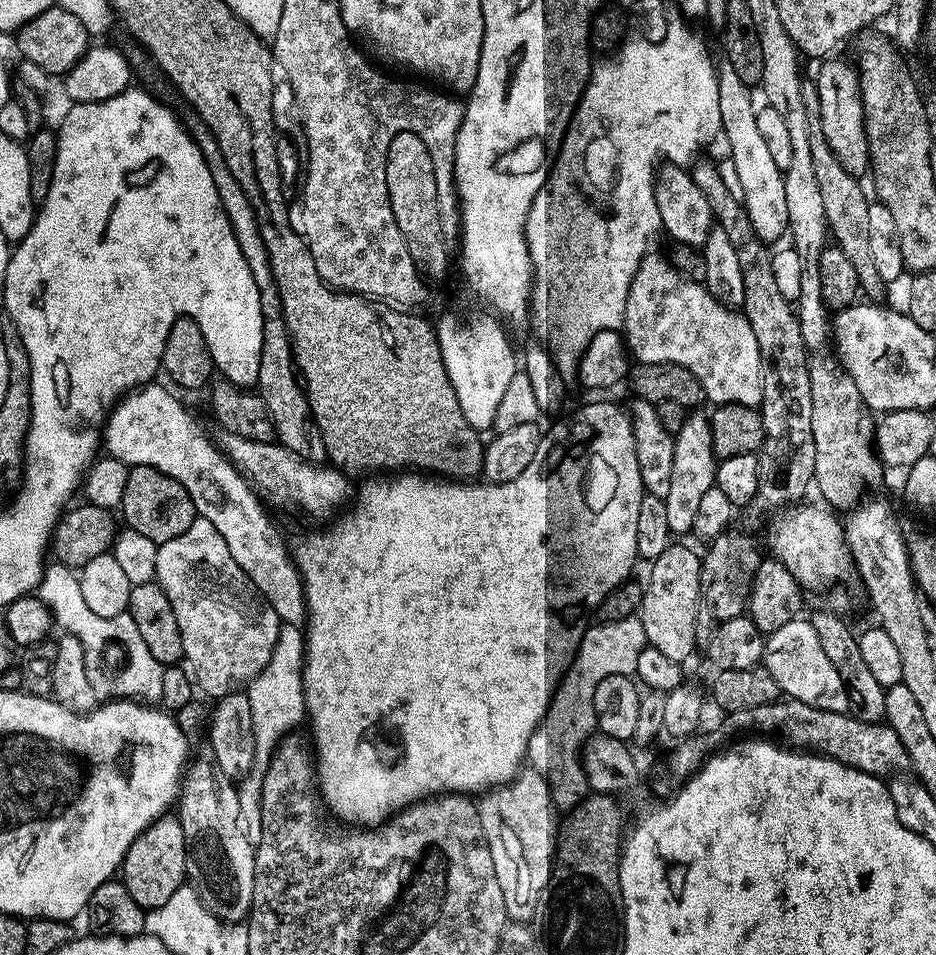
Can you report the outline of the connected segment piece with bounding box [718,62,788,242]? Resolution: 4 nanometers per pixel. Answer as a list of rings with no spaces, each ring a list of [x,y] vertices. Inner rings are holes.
[[[727,62],[718,68],[720,82],[719,111],[722,114],[722,136],[728,139],[728,152],[741,183],[739,196],[746,214],[760,240],[773,242],[788,232],[788,211],[786,210],[786,190],[784,173],[774,162],[774,154],[766,147],[766,140],[758,131],[757,105],[752,105],[750,86],[734,74],[734,66]]]

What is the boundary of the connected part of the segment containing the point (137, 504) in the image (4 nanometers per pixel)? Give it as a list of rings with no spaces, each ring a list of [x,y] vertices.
[[[132,466],[128,469],[128,477],[126,478],[126,490],[122,494],[122,500],[118,507],[119,515],[124,515],[123,523],[127,527],[138,530],[138,534],[150,538],[158,546],[170,542],[170,538],[178,538],[178,534],[186,534],[186,530],[190,530],[190,526],[196,520],[196,507],[190,498],[190,494],[186,494],[186,490],[178,482],[174,482],[174,478],[170,478],[166,474],[162,474],[158,470],[154,470],[150,466]]]

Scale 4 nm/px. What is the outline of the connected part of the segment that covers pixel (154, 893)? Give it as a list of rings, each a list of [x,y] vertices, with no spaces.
[[[176,814],[160,816],[147,830],[138,834],[125,854],[122,865],[122,883],[126,890],[130,890],[130,898],[134,898],[134,902],[138,902],[138,906],[145,910],[167,902],[174,895],[174,890],[186,882],[187,874],[186,838],[182,834],[180,817]]]

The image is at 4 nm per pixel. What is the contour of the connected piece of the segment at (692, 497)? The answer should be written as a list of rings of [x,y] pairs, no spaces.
[[[689,413],[684,419],[683,426],[674,436],[672,476],[670,476],[670,489],[664,504],[670,530],[676,536],[689,535],[692,532],[700,500],[706,491],[715,485],[718,458],[713,454],[713,438],[710,437],[708,416],[705,413],[698,413]]]

